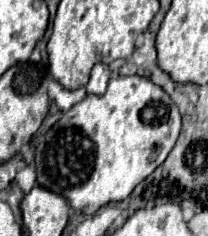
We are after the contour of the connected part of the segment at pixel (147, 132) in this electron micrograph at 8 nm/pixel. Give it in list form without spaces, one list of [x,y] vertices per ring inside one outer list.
[[[118,75],[110,79],[104,95],[86,95],[48,131],[42,145],[36,147],[38,183],[68,199],[70,207],[84,215],[96,213],[102,205],[126,199],[138,183],[142,183],[158,165],[164,163],[180,135],[180,111],[170,95],[140,75]]]

